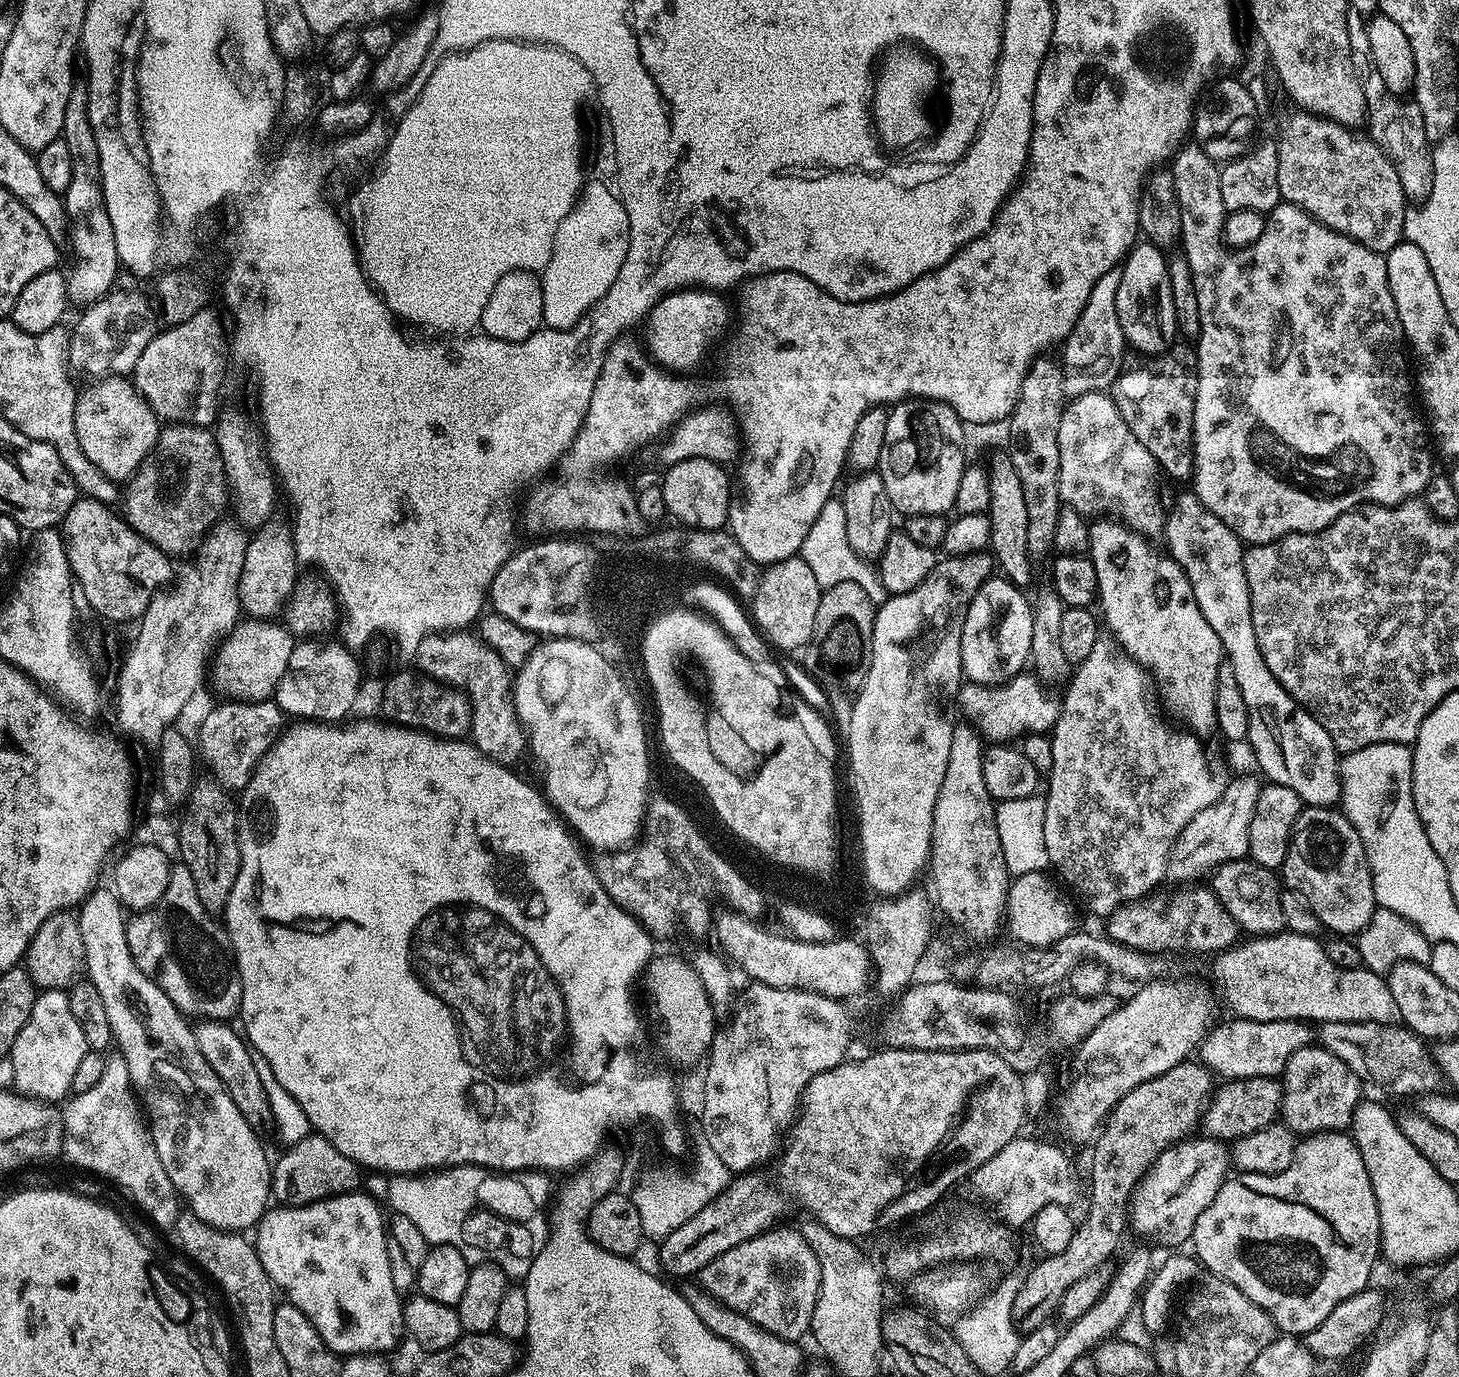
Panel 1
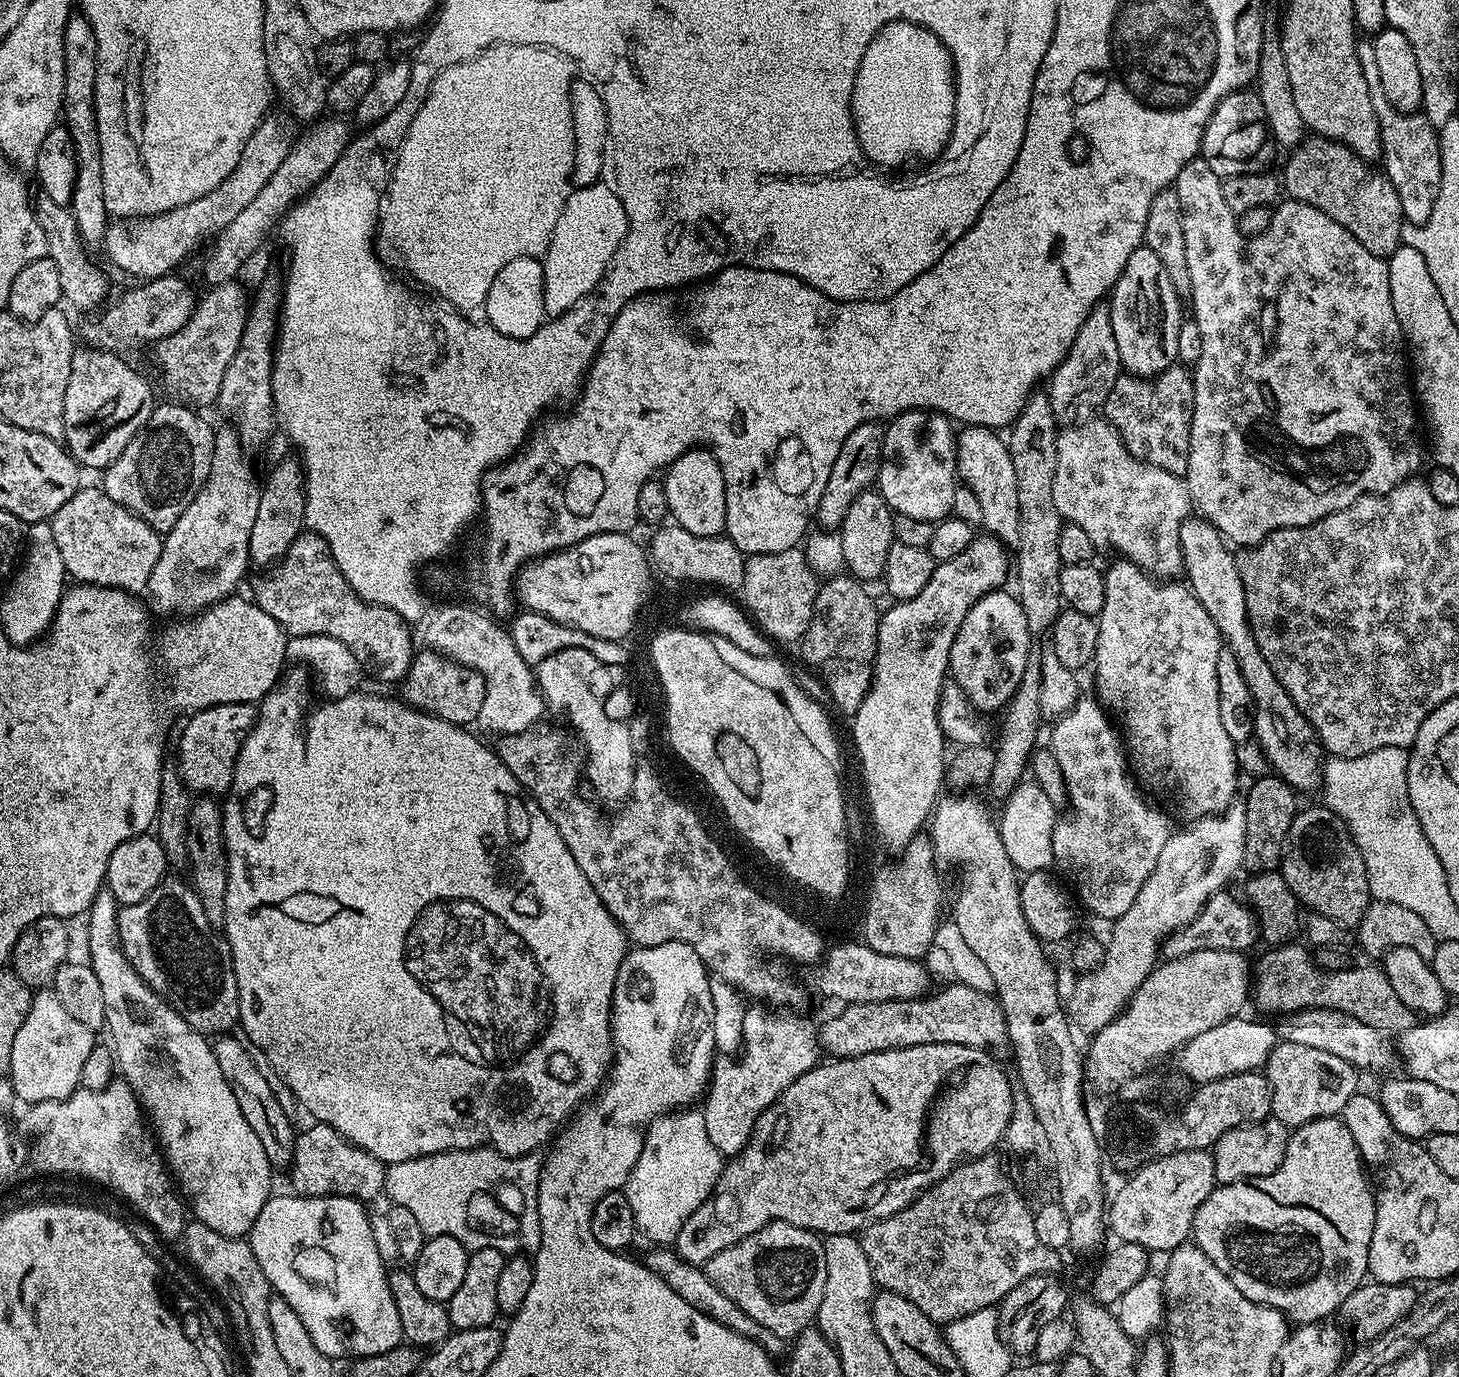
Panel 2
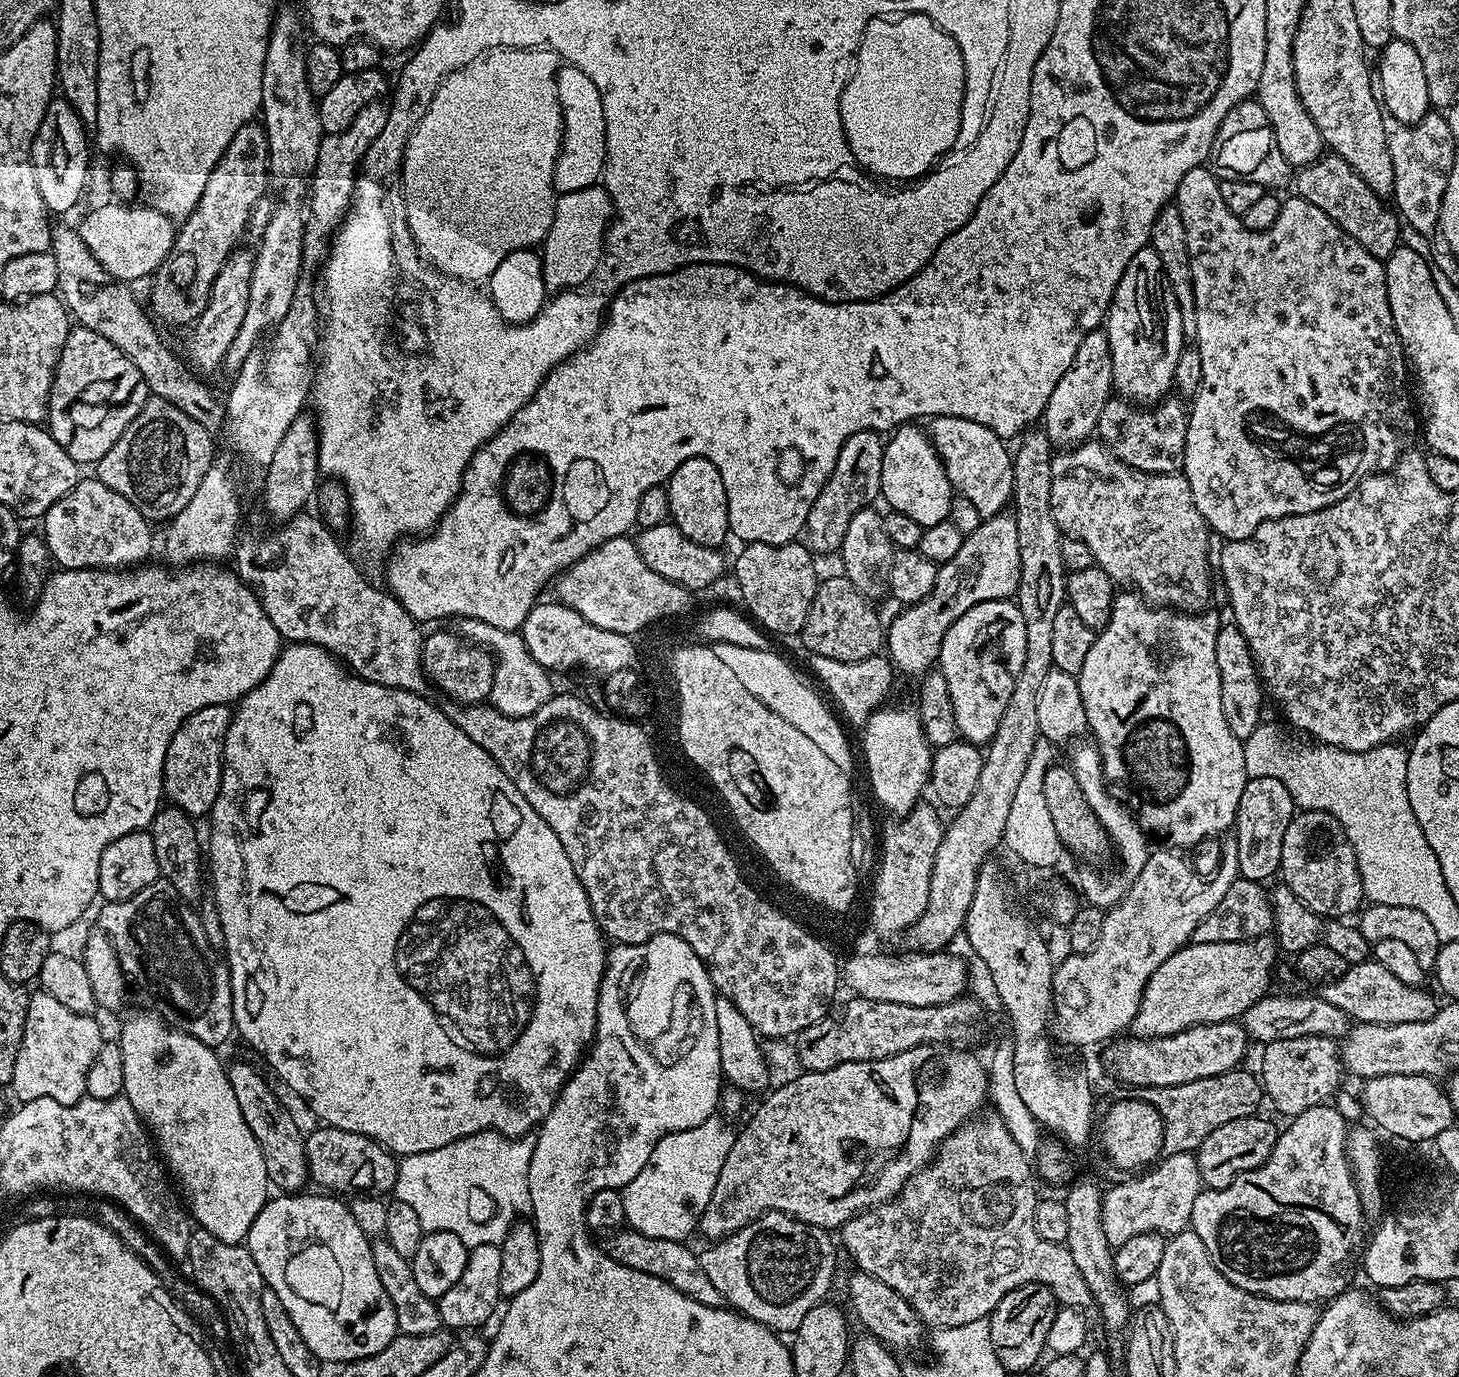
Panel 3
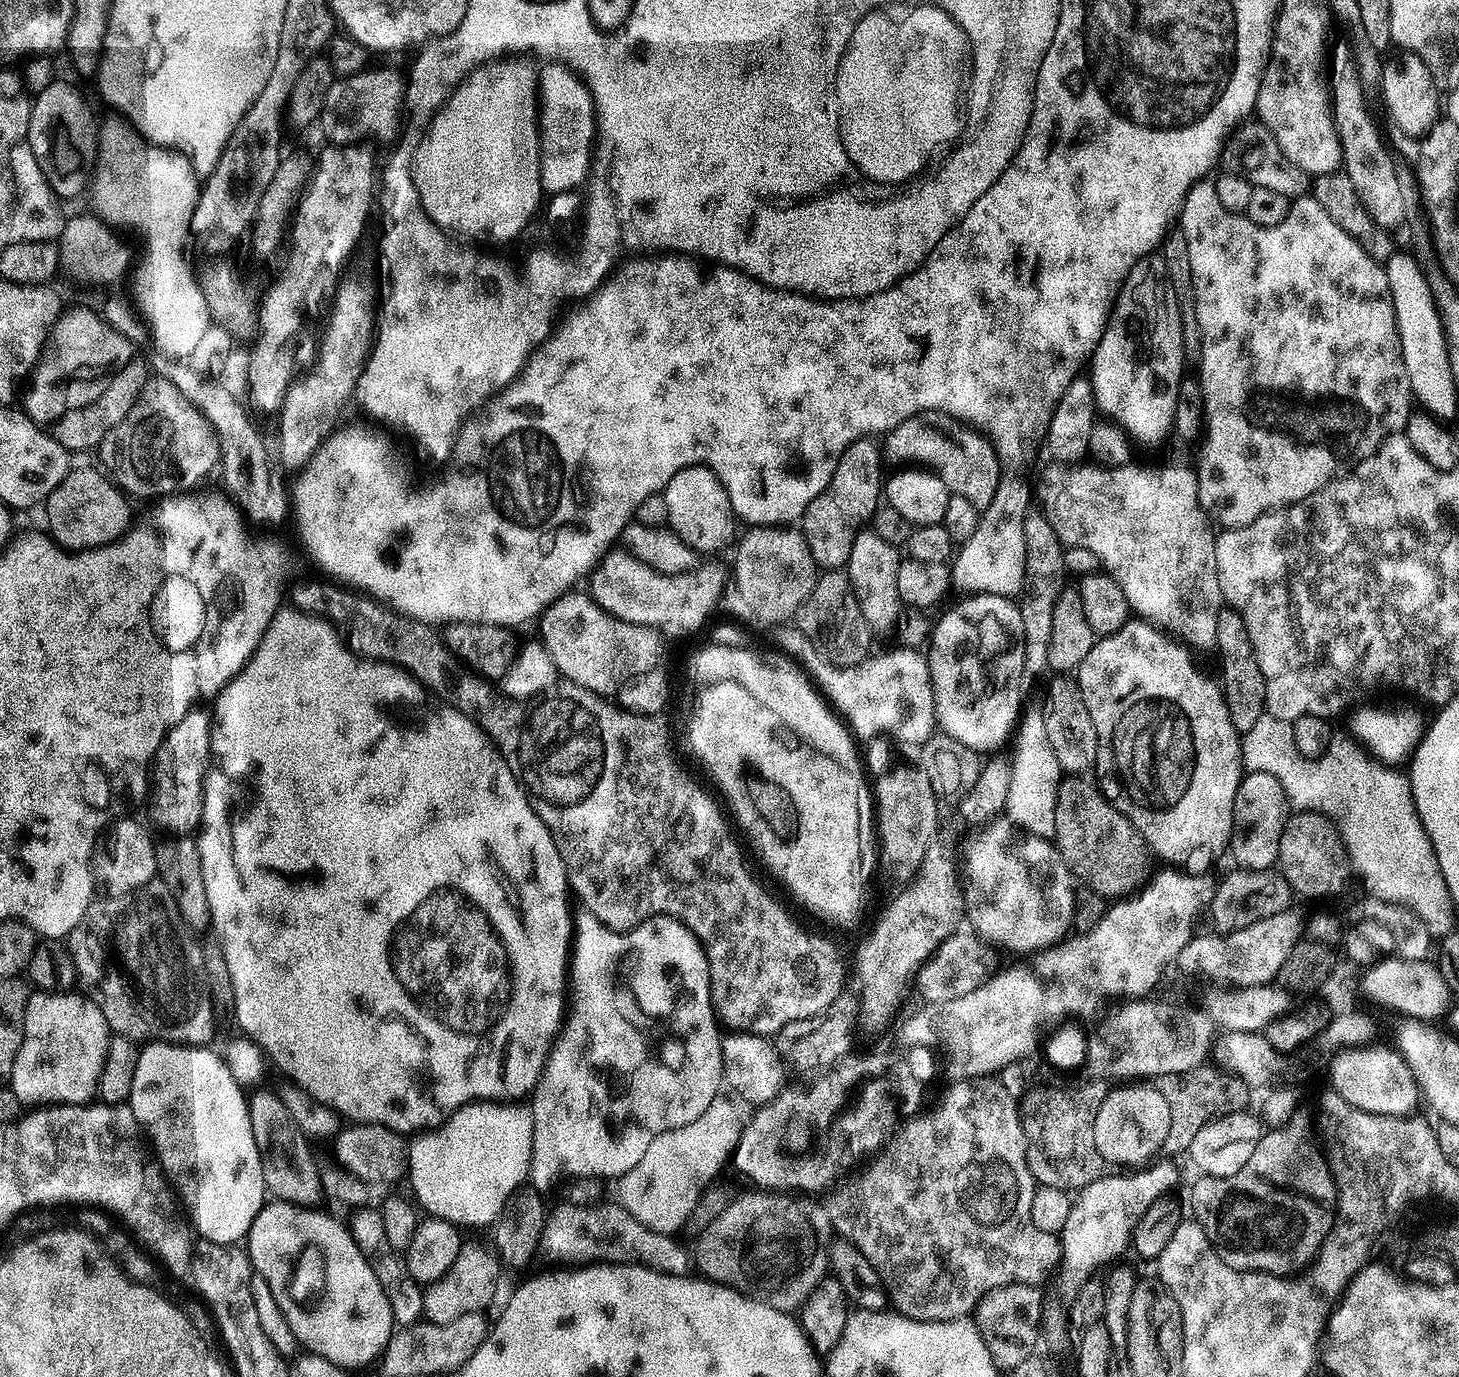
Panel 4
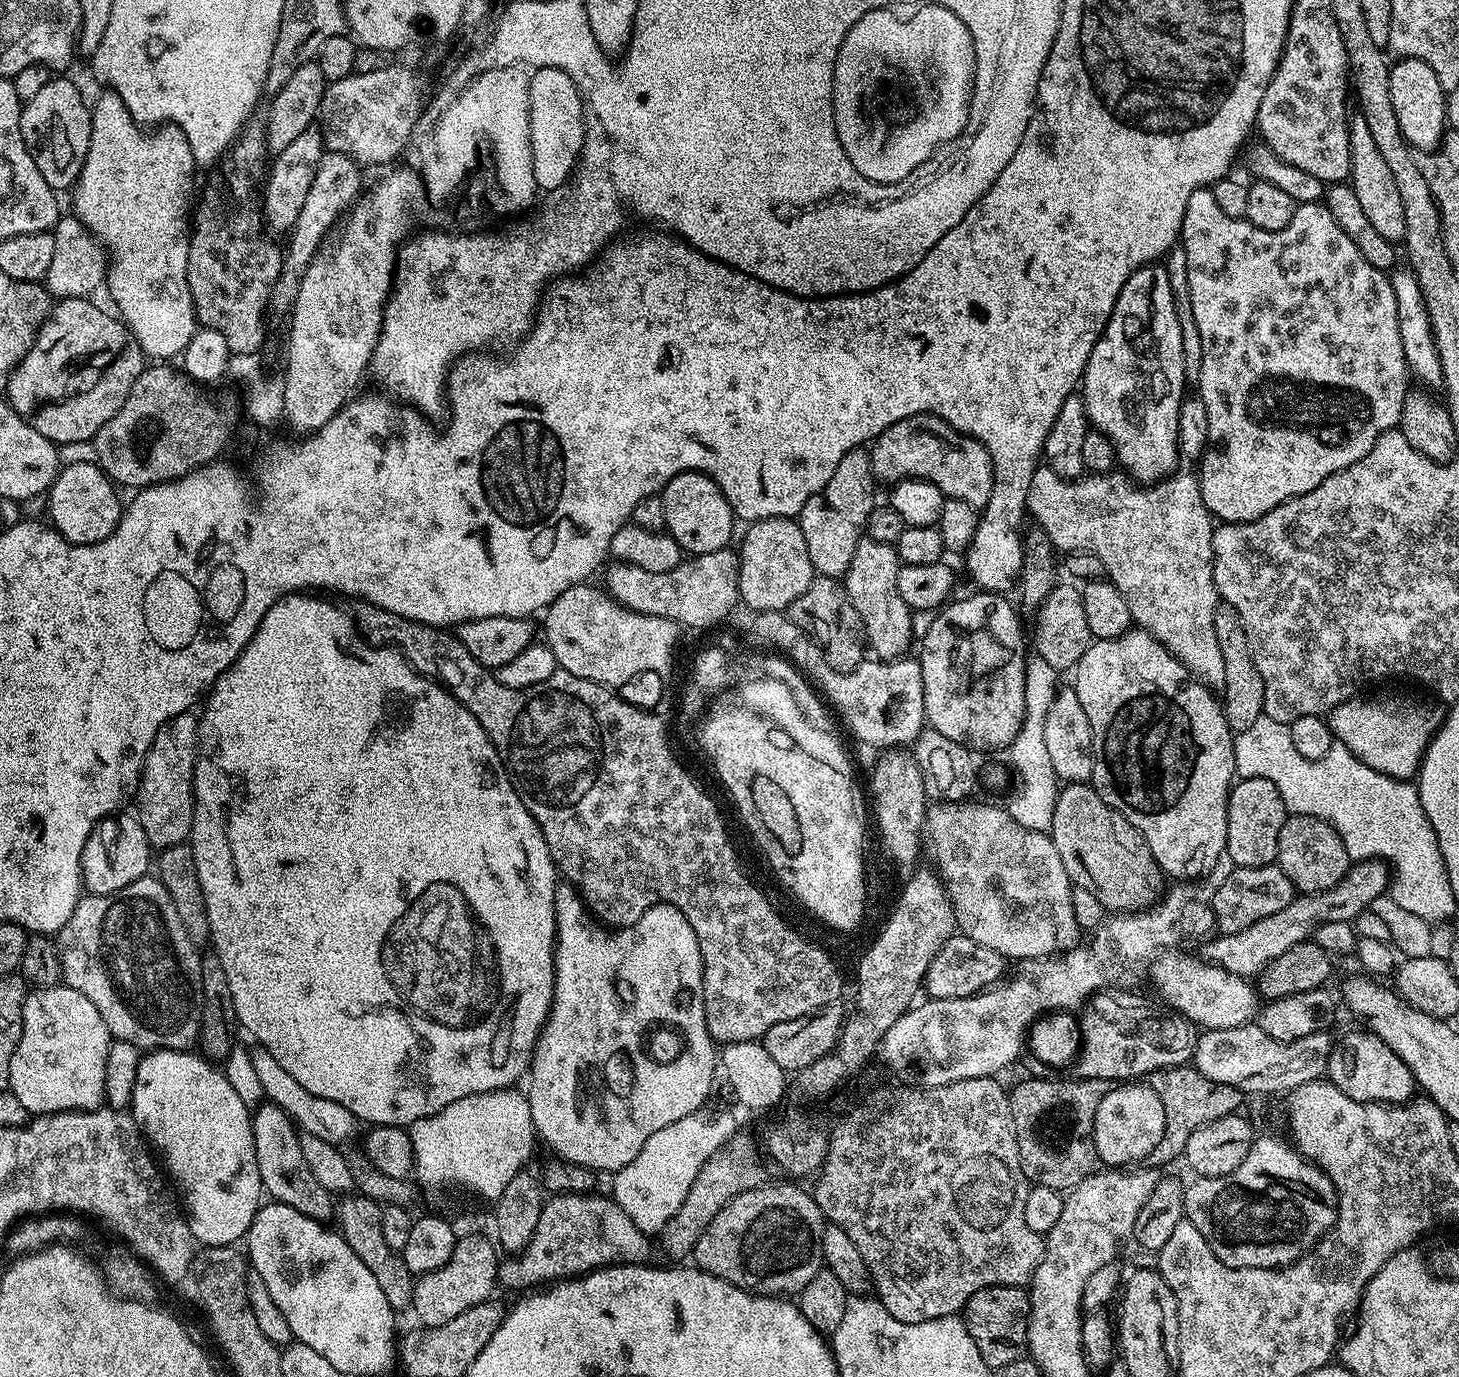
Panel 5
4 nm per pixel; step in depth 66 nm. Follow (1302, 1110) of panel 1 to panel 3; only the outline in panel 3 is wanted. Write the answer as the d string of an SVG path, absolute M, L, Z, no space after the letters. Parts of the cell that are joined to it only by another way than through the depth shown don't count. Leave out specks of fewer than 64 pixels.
M1303 1036L1302 1038L1282 1038L1263 1045L1264 1053L1260 1056L1258 1079L1265 1097L1272 1099L1272 1104L1284 1115L1291 1118L1310 1110L1310 1106L1327 1104L1341 1091L1340 1056L1336 1053L1337 1041L1330 1036Z

